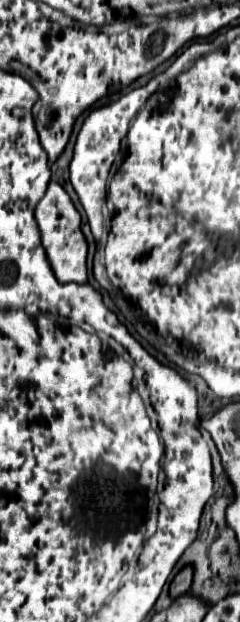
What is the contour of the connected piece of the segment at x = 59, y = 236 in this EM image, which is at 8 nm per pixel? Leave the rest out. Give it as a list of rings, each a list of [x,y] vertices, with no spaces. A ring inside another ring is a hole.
[[[58,196],[54,202],[40,202],[36,206],[36,222],[40,226],[42,234],[42,246],[48,254],[48,260],[54,268],[54,274],[58,282],[76,282],[76,284],[86,284],[88,282],[88,270],[86,270],[86,254],[88,254],[88,244],[86,238],[80,230],[80,214],[74,208],[72,200],[60,202]]]

